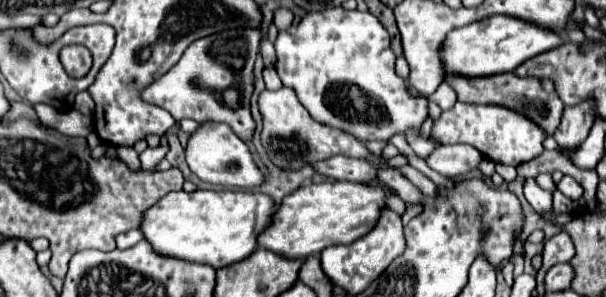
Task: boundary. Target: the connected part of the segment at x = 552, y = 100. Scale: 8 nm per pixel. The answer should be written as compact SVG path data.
M499 73L499 75L475 77L475 79L453 75L453 77L447 79L447 83L457 91L457 99L459 101L495 103L495 105L503 105L503 107L515 109L519 113L525 113L529 119L537 121L549 135L553 135L555 129L559 127L559 121L561 121L561 115L563 115L563 107L565 107L549 79L517 77L515 73Z

